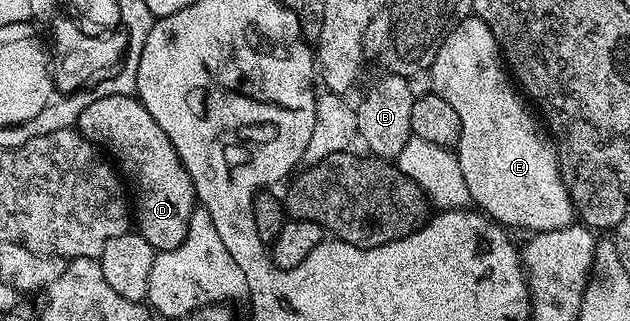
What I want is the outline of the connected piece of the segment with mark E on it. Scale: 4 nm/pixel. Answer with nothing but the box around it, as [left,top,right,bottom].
[429,16,576,232]

